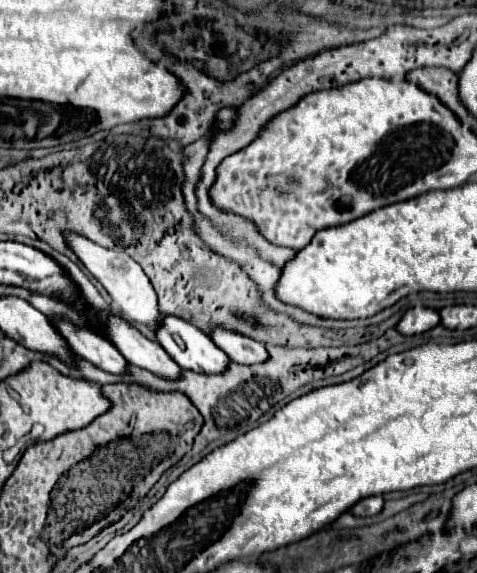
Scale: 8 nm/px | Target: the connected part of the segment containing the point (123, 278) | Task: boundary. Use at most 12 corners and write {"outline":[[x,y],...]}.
{"outline":[[64,233],[124,317],[156,331],[156,291],[122,251]]}

